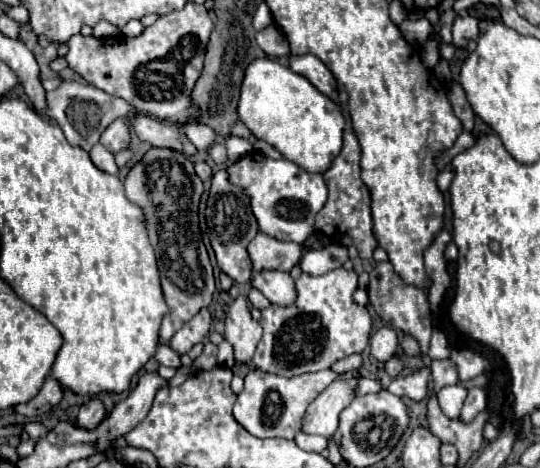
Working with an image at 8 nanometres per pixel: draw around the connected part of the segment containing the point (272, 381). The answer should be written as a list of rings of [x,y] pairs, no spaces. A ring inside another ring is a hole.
[[[251,369],[245,375],[245,387],[233,405],[233,417],[239,425],[243,425],[253,437],[267,439],[267,437],[283,437],[293,439],[301,431],[301,421],[311,405],[311,401],[335,379],[341,375],[333,373],[331,369],[317,371],[317,373],[303,373],[297,377],[279,377],[269,375],[259,369]]]

